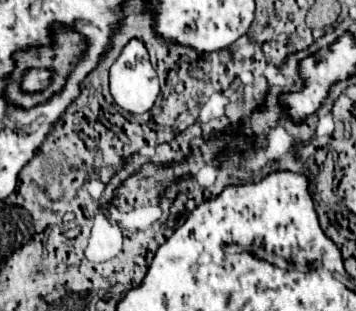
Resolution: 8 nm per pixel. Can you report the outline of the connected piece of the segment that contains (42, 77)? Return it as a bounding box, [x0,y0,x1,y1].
[24,70,50,92]

